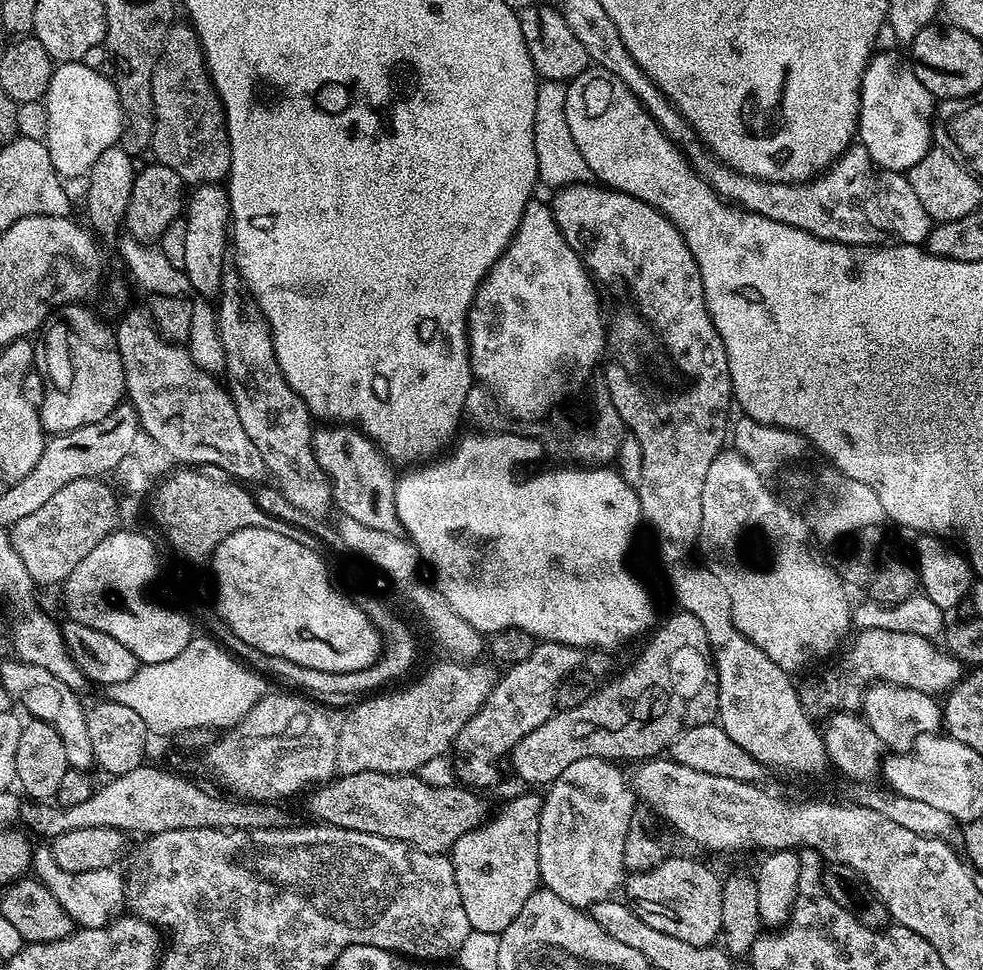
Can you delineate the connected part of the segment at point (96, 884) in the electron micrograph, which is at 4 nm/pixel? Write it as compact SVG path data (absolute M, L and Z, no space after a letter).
M37 847L33 853L32 870L35 877L57 896L75 923L83 928L101 928L115 919L127 903L127 881L117 867L100 867L98 870L70 872L58 862L51 847Z

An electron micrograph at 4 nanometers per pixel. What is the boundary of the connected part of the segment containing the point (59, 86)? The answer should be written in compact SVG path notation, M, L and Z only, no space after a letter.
M72 60L57 63L53 67L47 94L42 102L47 116L47 134L44 139L47 153L50 154L54 168L62 178L70 180L87 175L98 156L108 147L119 143L123 137L123 116L119 94L115 81L104 76L96 69L86 65L85 61Z

